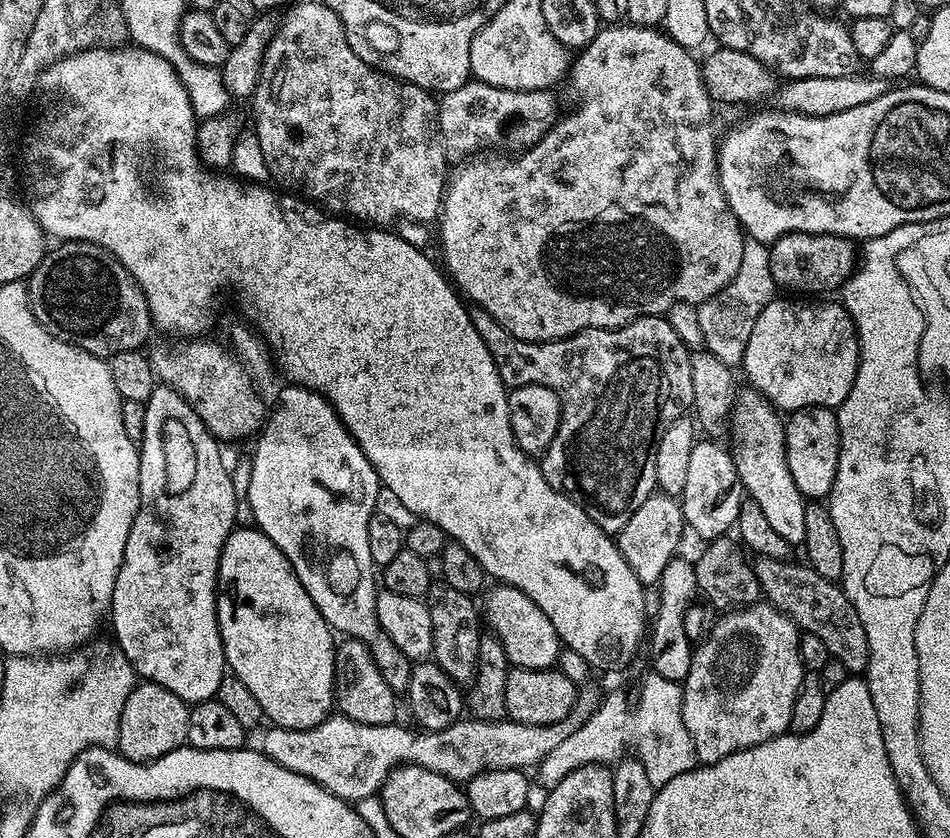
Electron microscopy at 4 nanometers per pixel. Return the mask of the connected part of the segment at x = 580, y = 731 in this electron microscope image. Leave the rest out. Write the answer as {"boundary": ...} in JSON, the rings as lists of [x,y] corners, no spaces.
{"boundary":[[[648,674],[641,682],[633,708],[624,692],[605,695],[591,720],[577,726],[570,734],[570,738],[565,738],[558,746],[554,746],[554,750],[550,750],[550,754],[546,754],[544,761],[538,765],[540,780],[545,784],[545,789],[550,790],[558,782],[562,782],[566,774],[593,763],[592,728],[596,731],[595,759],[599,763],[611,765],[625,755],[624,748],[633,748],[636,751],[633,752],[635,759],[642,762],[650,782],[657,789],[666,786],[666,782],[671,782],[673,778],[678,778],[678,774],[686,774],[690,769],[697,767],[694,742],[682,718],[683,697],[681,681],[662,678],[655,674]]]}

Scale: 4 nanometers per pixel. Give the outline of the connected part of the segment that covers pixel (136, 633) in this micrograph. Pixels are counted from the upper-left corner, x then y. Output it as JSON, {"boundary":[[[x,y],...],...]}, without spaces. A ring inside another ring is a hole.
{"boundary":[[[158,386],[150,394],[144,409],[146,410],[146,430],[143,438],[138,442],[140,450],[140,509],[134,518],[134,526],[130,526],[130,538],[126,538],[124,561],[118,570],[118,578],[114,578],[110,609],[113,632],[111,635],[114,637],[115,644],[122,650],[122,654],[126,654],[126,658],[134,666],[137,677],[170,690],[170,694],[178,694],[178,698],[182,698],[191,706],[201,704],[204,700],[213,699],[222,678],[226,674],[224,647],[218,630],[218,618],[214,614],[213,593],[216,591],[222,546],[228,535],[232,533],[232,529],[238,524],[238,520],[236,520],[236,484],[232,481],[227,466],[224,465],[224,456],[220,453],[221,445],[216,437],[208,433],[208,427],[202,422],[202,418],[198,418],[198,414],[194,414],[190,405],[173,388]]]}

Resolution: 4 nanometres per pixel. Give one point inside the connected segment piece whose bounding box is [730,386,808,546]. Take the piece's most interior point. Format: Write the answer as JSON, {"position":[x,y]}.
{"position":[759,454]}

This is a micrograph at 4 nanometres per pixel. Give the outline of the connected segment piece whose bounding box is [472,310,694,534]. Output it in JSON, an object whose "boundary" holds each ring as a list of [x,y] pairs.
{"boundary":[[[479,310],[472,312],[472,321],[482,342],[486,342],[505,386],[513,389],[537,384],[558,394],[558,434],[554,434],[554,442],[550,442],[548,451],[539,461],[546,482],[587,508],[588,517],[598,522],[605,534],[620,533],[622,526],[630,522],[632,512],[657,491],[654,454],[658,454],[658,442],[662,434],[666,434],[666,426],[693,407],[688,345],[678,338],[664,316],[643,316],[621,328],[587,328],[565,340],[549,340],[547,344],[516,340],[493,316]]]}

